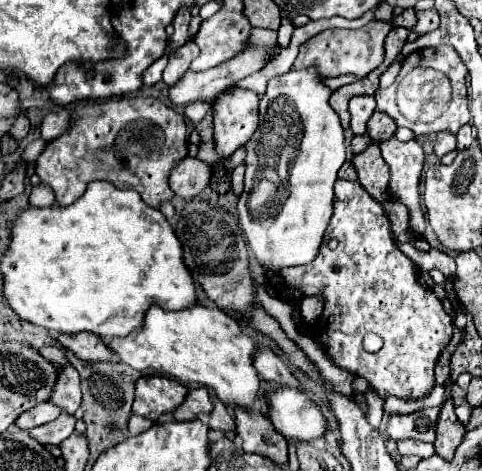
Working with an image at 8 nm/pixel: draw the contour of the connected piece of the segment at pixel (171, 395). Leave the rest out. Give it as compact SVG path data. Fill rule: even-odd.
M141 376L135 386L133 414L157 420L165 412L173 412L187 396L187 386L167 376Z

